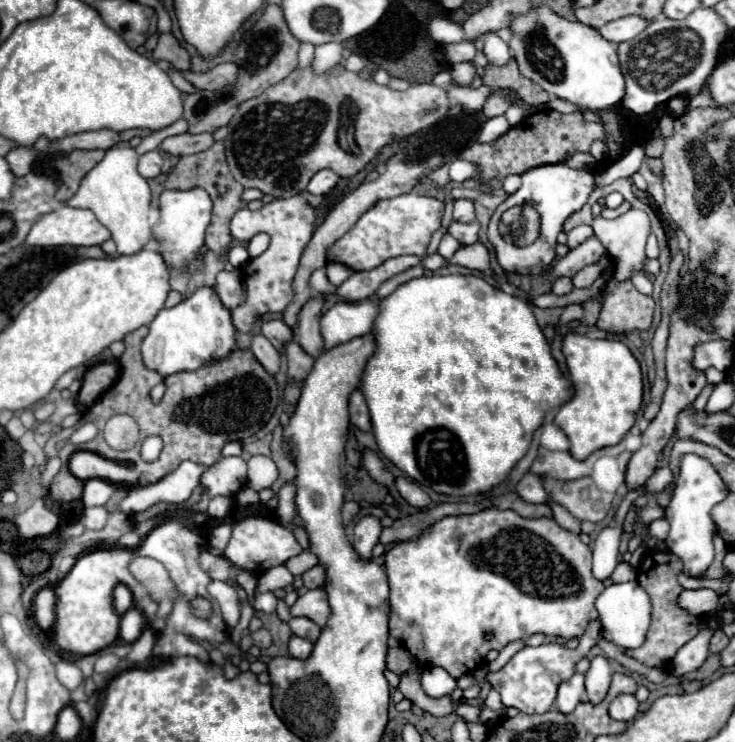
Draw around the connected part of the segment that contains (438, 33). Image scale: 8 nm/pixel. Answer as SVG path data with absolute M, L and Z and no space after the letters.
M432 17L432 25L428 25L428 33L432 33L432 39L438 41L440 45L464 41L462 27L446 17Z

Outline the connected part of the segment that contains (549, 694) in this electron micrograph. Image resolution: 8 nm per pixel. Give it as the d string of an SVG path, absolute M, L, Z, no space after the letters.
M592 621L588 629L584 631L584 635L580 637L580 645L576 649L566 649L558 643L544 643L540 647L524 647L500 671L488 673L488 681L500 693L504 707L516 707L524 713L544 713L552 707L560 681L566 681L568 677L572 677L576 661L586 657L590 647L596 645L598 637L602 637L602 625L600 621Z

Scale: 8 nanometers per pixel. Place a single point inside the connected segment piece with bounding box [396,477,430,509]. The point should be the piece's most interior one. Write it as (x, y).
(411, 492)

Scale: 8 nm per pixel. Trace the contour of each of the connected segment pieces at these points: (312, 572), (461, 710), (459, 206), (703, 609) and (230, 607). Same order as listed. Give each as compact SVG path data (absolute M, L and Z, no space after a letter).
M316 565L316 567L308 569L308 571L302 575L302 581L304 581L304 587L306 587L306 589L322 587L322 585L324 585L324 567L322 567L322 565Z
M458 703L456 713L458 713L460 717L464 717L466 721L470 721L470 723L482 723L482 721L480 721L480 715L482 715L482 709L480 709L480 707L474 707L474 705L460 705L460 703Z
M456 199L454 201L454 221L472 223L476 219L474 201L472 199Z
M694 589L680 593L680 607L688 609L690 613L714 613L718 603L718 595L712 589Z
M210 581L208 593L218 601L222 609L222 617L229 628L237 625L240 618L241 604L234 586L224 581Z

